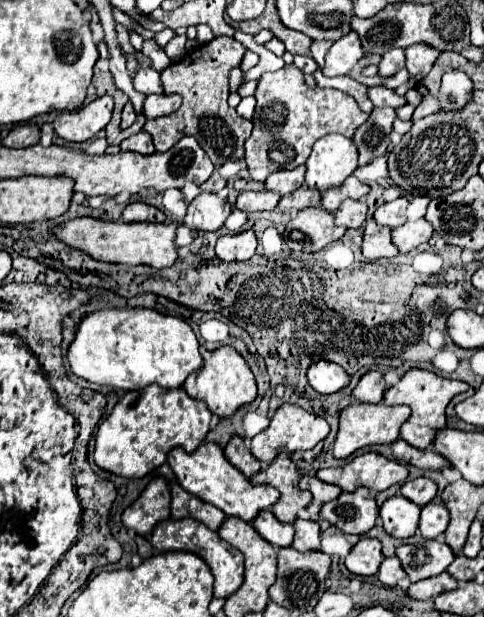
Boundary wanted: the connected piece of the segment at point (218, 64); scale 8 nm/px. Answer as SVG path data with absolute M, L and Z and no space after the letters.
M215 37L211 43L199 45L197 49L193 49L193 53L185 55L183 59L165 69L163 73L165 93L181 93L183 105L179 107L179 111L167 117L147 119L143 129L151 133L157 151L163 153L169 147L173 147L181 137L193 135L201 143L213 165L223 165L229 159L237 161L245 157L243 145L253 131L253 123L249 119L243 119L235 109L227 105L229 73L231 69L241 65L245 51L247 49L233 37Z

